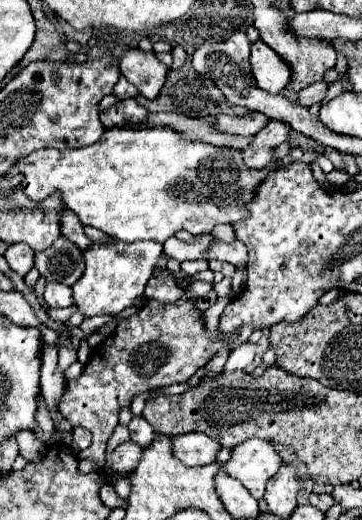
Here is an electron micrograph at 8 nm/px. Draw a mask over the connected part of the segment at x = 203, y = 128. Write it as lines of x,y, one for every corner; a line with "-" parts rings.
149,113
149,119
145,123
139,123
137,127
131,129
139,129
139,127
171,127
173,131
177,131
179,135
183,135
189,141
203,141
203,143
211,143
211,145
219,145
219,147
233,147
233,149
245,149
253,137
229,137
225,133
219,135
219,131
215,131
213,125
215,117
185,117
185,115
177,115
177,113

